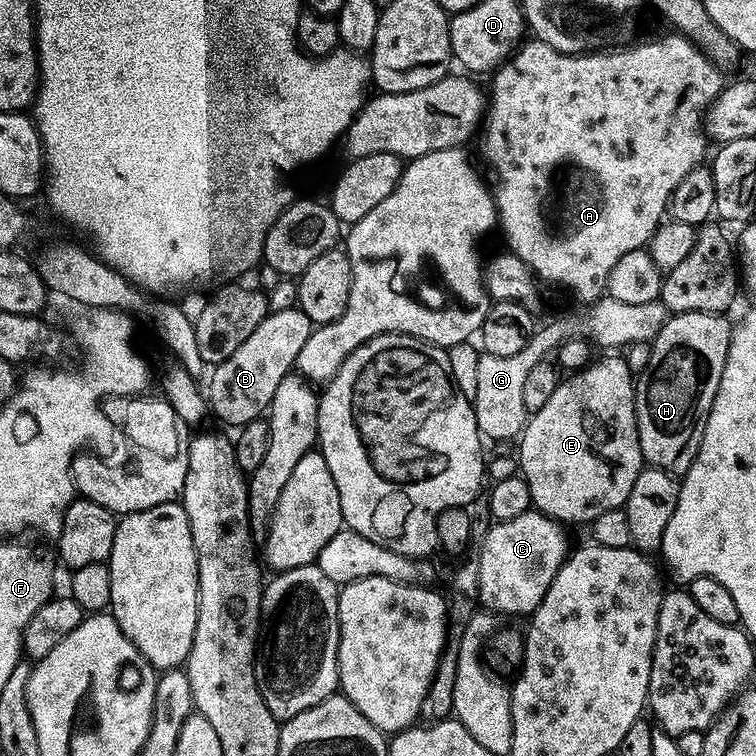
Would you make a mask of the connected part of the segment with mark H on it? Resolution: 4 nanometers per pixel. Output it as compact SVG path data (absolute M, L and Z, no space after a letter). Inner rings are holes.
M677 312L669 315L666 323L660 327L660 333L651 341L652 353L634 380L636 425L645 465L671 474L683 474L694 462L710 410L714 406L714 398L718 394L718 382L722 382L722 370L726 370L726 358L730 354L734 324L728 318L714 312Z

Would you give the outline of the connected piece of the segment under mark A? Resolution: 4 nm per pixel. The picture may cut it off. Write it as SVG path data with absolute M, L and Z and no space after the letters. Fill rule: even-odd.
M668 30L665 36L660 36L657 40L636 43L616 46L611 50L577 53L559 52L554 50L554 46L535 38L521 43L511 58L501 64L491 77L492 92L490 88L482 131L478 136L480 152L484 155L485 162L496 171L496 218L499 231L504 231L504 240L508 243L505 244L507 251L522 258L522 262L526 262L526 266L530 266L532 273L545 285L557 284L558 287L572 292L576 299L574 301L581 305L592 305L605 295L610 274L614 266L618 266L618 258L622 258L622 254L630 254L630 250L644 248L651 241L652 235L665 219L668 201L672 199L682 178L686 178L690 170L705 163L704 151L710 145L710 140L704 131L704 118L708 107L726 87L725 73L712 63L709 56L704 55L704 51L693 40L688 40L675 30Z

